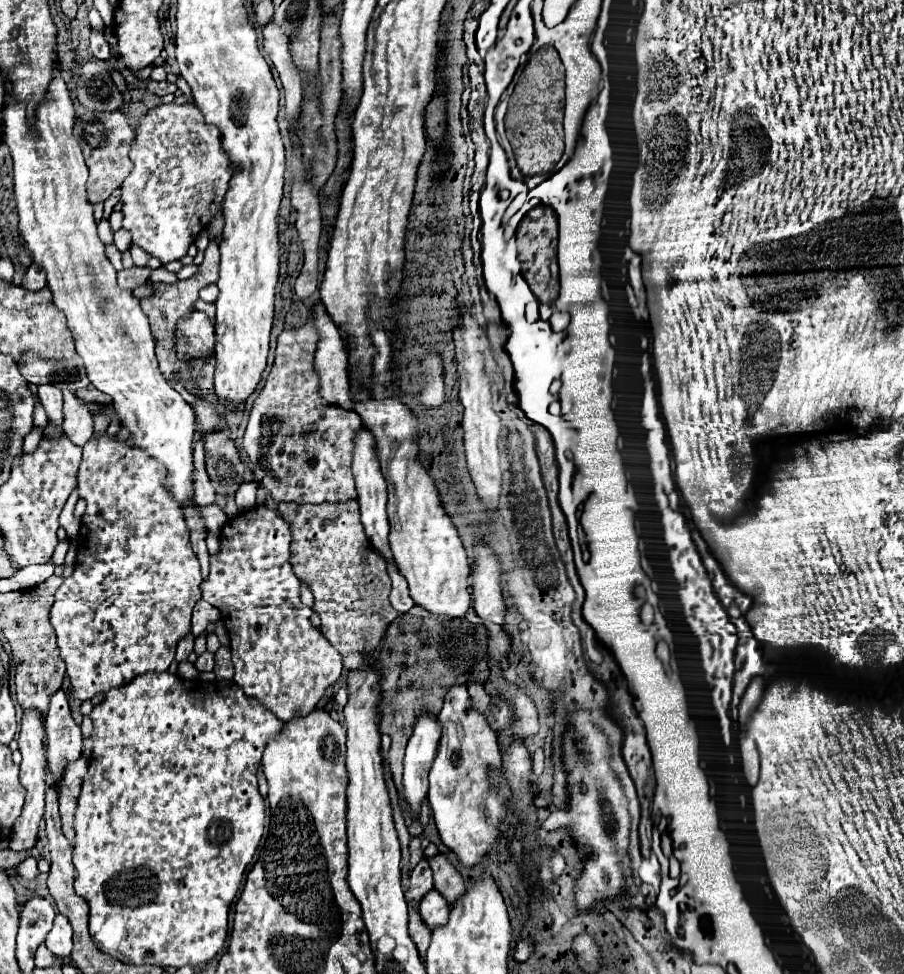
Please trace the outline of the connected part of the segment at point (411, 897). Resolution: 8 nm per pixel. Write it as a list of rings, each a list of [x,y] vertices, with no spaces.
[[[420,861],[416,865],[416,869],[410,873],[410,883],[408,883],[408,889],[406,889],[406,899],[408,903],[414,903],[414,907],[420,905],[422,897],[434,889],[434,883],[432,883],[432,869],[428,865],[428,861]]]

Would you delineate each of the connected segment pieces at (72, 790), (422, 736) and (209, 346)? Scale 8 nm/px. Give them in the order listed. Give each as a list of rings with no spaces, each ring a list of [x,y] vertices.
[[[80,757],[74,763],[68,763],[64,775],[60,779],[60,817],[62,817],[62,831],[64,835],[74,841],[74,811],[80,795],[80,785],[88,771],[88,759]]]
[[[422,715],[416,721],[412,737],[406,747],[404,795],[414,815],[420,811],[422,801],[428,795],[428,771],[434,763],[434,755],[438,753],[440,735],[442,735],[442,727],[438,727],[438,719],[430,715]]]
[[[200,311],[186,319],[186,325],[176,325],[176,353],[180,359],[202,359],[214,355],[214,323]]]

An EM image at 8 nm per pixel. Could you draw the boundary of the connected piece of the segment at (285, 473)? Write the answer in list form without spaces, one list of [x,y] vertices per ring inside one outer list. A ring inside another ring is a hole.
[[[314,315],[300,329],[282,331],[276,345],[276,361],[254,401],[250,411],[250,421],[242,441],[244,451],[252,461],[252,479],[266,487],[274,501],[284,503],[344,503],[358,497],[356,483],[352,475],[352,451],[354,437],[362,429],[362,421],[354,411],[344,411],[338,405],[326,403],[320,395],[320,379],[314,369],[314,353],[318,345],[318,329],[314,325]]]

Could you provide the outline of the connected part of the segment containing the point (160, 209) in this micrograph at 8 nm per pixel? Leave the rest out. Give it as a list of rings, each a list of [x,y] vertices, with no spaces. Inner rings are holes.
[[[166,103],[166,105],[158,105],[158,107],[154,107],[154,109],[150,109],[146,115],[142,115],[140,119],[138,119],[138,127],[136,127],[136,137],[134,137],[134,143],[132,143],[132,149],[130,149],[130,161],[132,161],[132,171],[130,171],[130,175],[126,177],[126,181],[122,183],[122,213],[124,213],[124,229],[128,229],[130,233],[132,233],[132,243],[134,245],[138,245],[138,247],[142,247],[146,253],[150,253],[152,257],[158,257],[164,265],[166,263],[170,263],[170,261],[178,261],[178,259],[182,259],[184,255],[186,255],[186,251],[188,251],[188,247],[196,241],[196,237],[200,235],[200,231],[204,231],[206,227],[208,227],[208,223],[216,217],[216,215],[222,215],[222,199],[224,199],[224,195],[226,195],[226,191],[228,191],[228,183],[230,183],[230,179],[232,179],[232,175],[234,175],[234,165],[232,165],[232,161],[228,159],[228,155],[226,155],[226,151],[222,149],[222,135],[220,135],[220,131],[214,127],[214,125],[208,125],[206,121],[204,121],[204,117],[202,117],[202,113],[200,113],[200,109],[194,105],[194,103],[182,103],[182,105],[178,105],[178,103]]]

